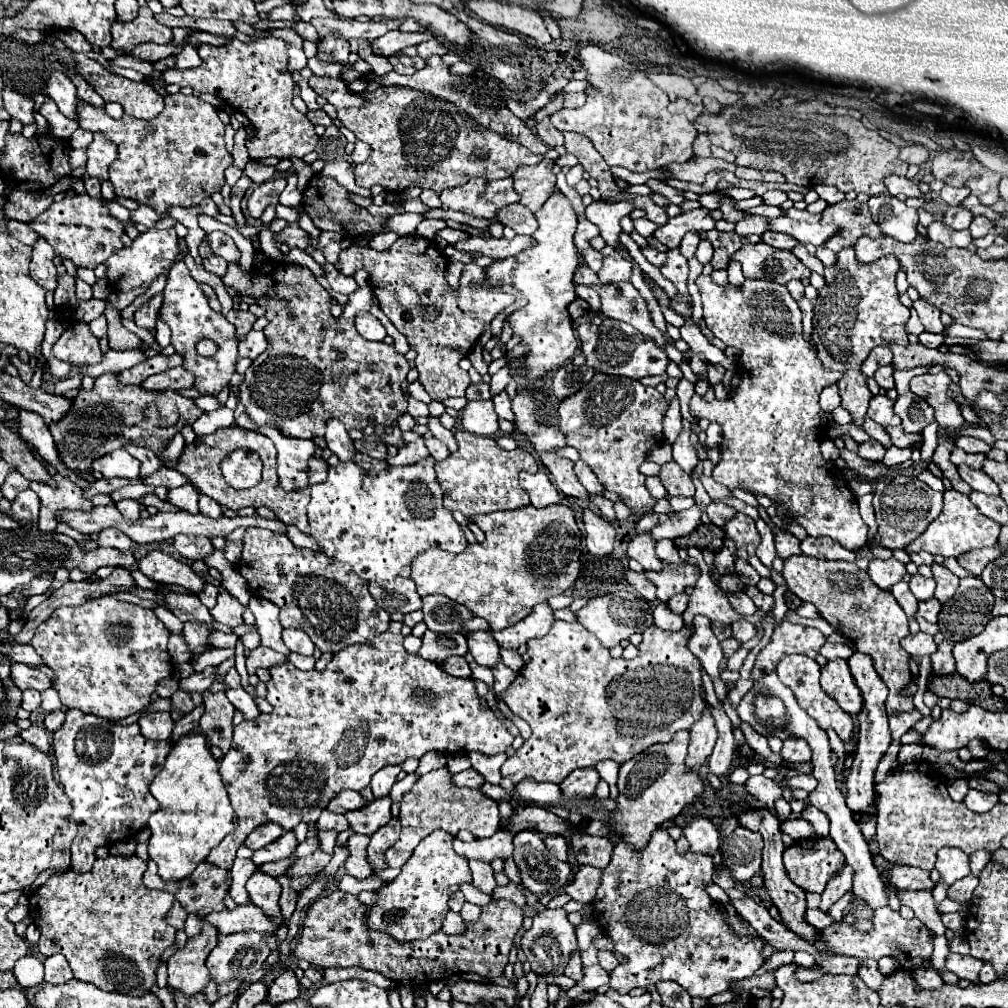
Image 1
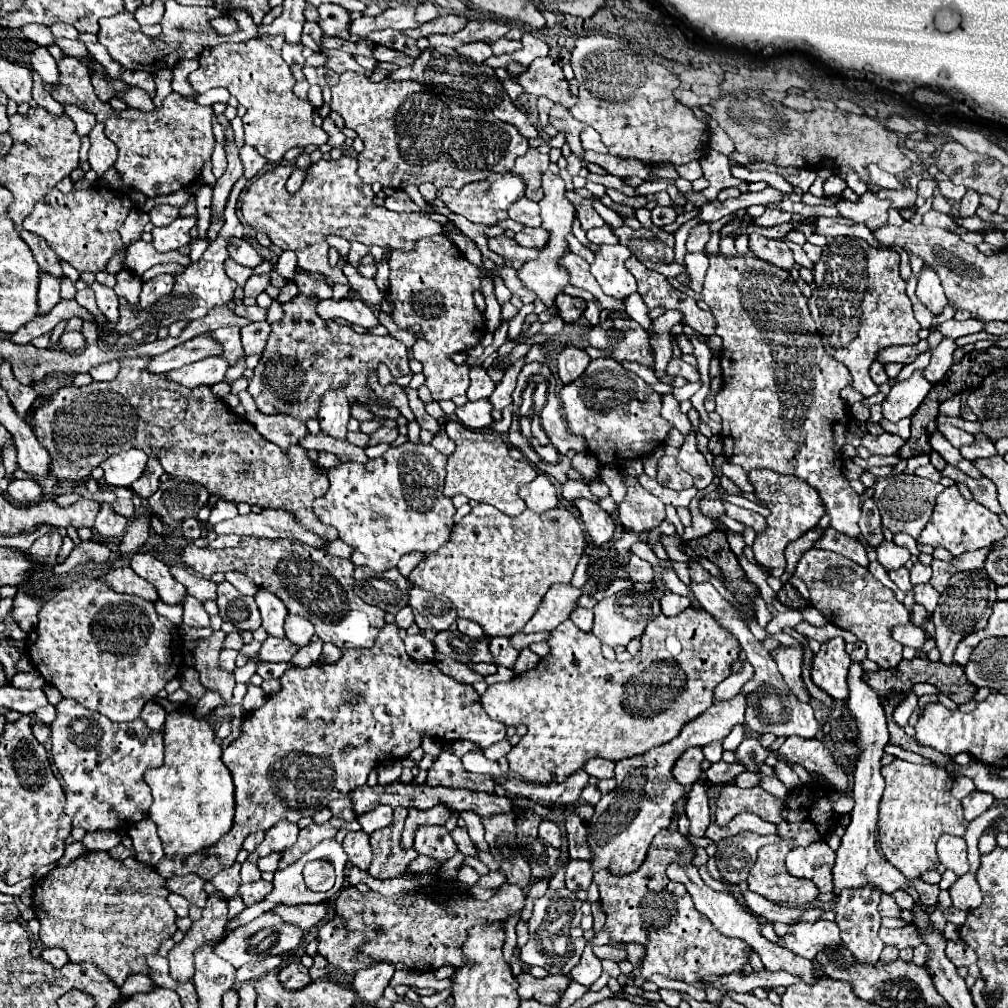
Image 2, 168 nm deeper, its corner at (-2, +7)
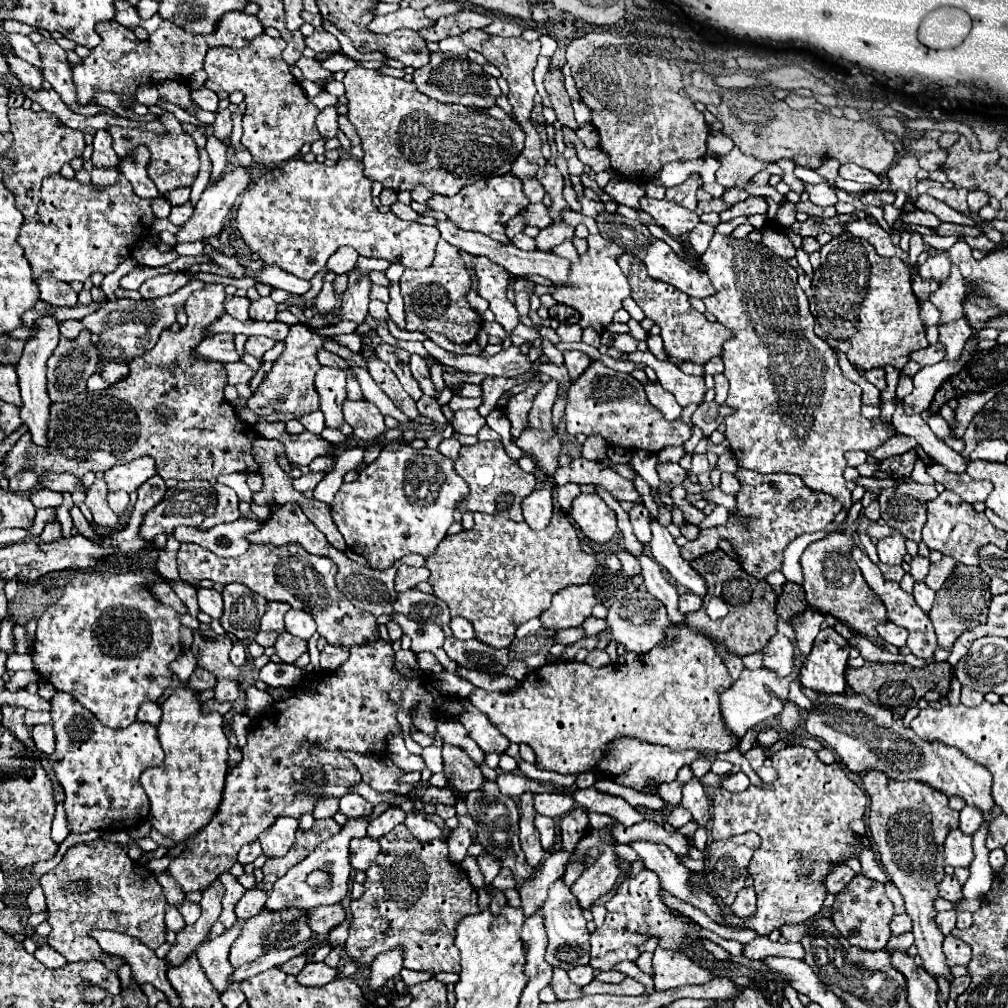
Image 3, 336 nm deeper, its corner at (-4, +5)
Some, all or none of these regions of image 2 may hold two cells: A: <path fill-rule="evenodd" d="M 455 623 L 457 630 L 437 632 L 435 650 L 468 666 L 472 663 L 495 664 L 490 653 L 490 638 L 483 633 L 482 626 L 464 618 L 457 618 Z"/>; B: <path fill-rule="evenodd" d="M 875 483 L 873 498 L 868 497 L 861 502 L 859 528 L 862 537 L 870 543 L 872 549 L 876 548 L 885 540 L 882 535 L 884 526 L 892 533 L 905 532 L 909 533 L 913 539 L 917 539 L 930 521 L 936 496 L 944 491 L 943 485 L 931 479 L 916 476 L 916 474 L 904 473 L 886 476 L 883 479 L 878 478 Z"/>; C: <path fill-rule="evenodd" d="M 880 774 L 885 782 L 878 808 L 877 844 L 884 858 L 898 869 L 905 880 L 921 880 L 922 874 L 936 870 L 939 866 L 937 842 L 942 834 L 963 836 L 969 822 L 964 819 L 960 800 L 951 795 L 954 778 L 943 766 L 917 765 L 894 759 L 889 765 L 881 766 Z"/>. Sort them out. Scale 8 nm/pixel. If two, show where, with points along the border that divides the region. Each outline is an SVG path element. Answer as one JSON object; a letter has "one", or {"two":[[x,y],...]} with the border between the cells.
{"A":{"two":[[457,630],[474,639],[486,636]]},"B":{"two":[[873,498],[878,512],[883,525]]},"C":"one"}

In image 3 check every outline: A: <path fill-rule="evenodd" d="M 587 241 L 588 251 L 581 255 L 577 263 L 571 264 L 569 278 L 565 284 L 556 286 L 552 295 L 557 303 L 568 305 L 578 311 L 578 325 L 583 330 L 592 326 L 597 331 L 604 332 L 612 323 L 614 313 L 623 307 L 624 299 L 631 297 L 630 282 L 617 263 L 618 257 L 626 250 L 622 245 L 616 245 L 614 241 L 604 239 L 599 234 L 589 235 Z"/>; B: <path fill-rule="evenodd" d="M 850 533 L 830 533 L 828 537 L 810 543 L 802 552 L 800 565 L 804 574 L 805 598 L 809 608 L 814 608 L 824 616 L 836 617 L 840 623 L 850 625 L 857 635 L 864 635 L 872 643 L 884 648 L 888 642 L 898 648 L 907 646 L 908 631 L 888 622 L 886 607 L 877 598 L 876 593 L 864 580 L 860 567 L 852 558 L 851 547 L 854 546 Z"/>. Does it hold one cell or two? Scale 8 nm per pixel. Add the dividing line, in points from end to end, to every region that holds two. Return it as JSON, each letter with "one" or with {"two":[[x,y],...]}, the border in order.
{"A":"one","B":{"two":[[888,622],[879,624],[875,628],[876,633],[884,642]]}}

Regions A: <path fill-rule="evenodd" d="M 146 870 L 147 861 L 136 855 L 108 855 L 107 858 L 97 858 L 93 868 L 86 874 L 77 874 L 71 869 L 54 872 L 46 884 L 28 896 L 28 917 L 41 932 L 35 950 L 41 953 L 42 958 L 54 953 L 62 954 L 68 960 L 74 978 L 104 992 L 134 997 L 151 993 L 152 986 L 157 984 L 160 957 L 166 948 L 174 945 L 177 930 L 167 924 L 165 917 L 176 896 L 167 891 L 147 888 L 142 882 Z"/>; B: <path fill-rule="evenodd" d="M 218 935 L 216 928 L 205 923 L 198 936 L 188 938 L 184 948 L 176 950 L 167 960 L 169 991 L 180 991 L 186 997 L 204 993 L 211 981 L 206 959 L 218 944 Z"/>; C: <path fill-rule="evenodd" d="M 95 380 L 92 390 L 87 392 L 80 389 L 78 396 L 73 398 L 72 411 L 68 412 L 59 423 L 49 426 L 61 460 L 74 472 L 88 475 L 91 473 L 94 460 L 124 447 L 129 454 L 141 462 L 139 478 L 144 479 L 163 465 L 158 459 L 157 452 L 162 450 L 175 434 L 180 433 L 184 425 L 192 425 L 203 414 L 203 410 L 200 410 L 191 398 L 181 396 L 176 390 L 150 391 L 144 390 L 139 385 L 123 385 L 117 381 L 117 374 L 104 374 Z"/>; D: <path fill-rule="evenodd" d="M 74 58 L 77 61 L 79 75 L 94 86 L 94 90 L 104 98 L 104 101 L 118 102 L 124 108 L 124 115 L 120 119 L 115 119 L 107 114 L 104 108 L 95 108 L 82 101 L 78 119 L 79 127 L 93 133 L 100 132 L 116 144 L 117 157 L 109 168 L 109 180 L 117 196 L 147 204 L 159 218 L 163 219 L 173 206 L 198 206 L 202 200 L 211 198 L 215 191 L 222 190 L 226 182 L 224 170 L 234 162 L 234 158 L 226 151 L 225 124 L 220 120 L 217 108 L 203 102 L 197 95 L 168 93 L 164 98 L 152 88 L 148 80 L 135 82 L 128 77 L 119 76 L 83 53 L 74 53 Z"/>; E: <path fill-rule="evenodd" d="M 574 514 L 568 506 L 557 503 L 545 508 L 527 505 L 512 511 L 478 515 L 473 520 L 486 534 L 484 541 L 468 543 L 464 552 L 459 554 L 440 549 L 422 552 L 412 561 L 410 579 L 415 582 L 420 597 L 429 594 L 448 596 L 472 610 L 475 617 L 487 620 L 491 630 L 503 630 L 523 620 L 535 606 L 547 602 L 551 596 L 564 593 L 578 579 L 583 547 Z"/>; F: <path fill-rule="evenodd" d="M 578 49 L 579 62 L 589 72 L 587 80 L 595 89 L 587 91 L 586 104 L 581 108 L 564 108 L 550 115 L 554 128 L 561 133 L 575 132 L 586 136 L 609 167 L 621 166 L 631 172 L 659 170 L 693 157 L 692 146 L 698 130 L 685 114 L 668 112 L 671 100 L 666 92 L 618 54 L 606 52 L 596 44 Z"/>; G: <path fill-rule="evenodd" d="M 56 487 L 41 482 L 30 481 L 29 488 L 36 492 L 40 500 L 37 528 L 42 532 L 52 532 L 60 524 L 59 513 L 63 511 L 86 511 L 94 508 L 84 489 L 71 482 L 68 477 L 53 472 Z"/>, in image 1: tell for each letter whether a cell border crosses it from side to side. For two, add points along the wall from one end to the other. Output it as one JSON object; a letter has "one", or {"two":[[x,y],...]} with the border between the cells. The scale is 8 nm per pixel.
{"A":"one","B":"one","C":{"two":[[123,446],[127,442],[134,442],[149,447],[156,453]]},"D":{"two":[[165,98],[163,108],[153,117],[141,118],[124,113]]},"E":"one","F":"one","G":"one"}

